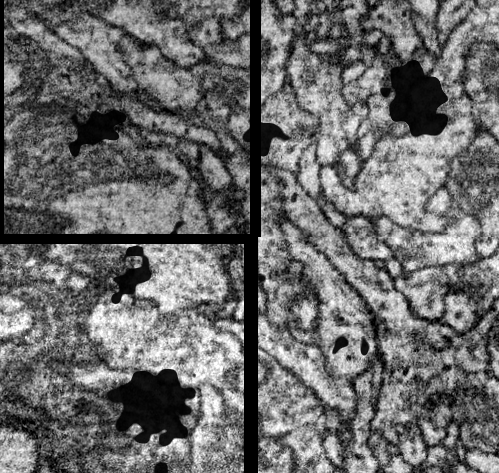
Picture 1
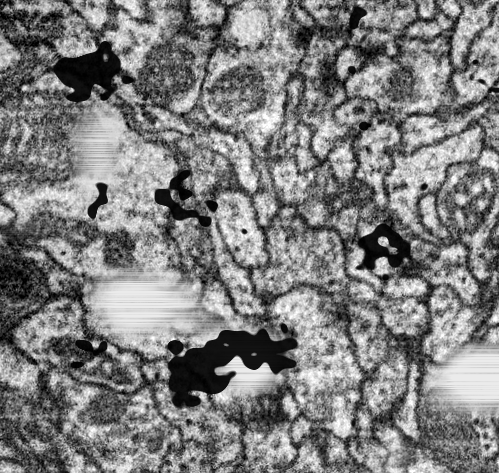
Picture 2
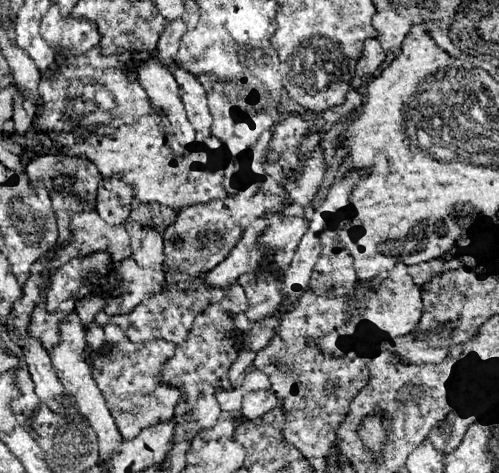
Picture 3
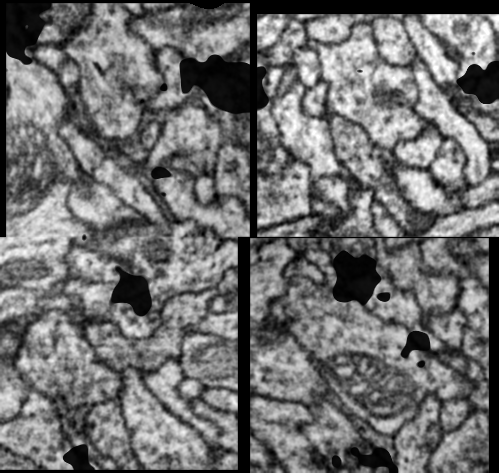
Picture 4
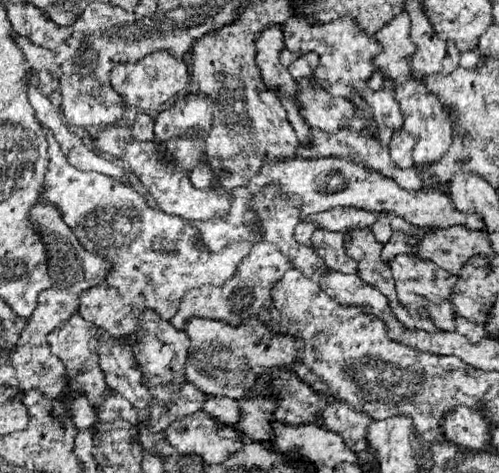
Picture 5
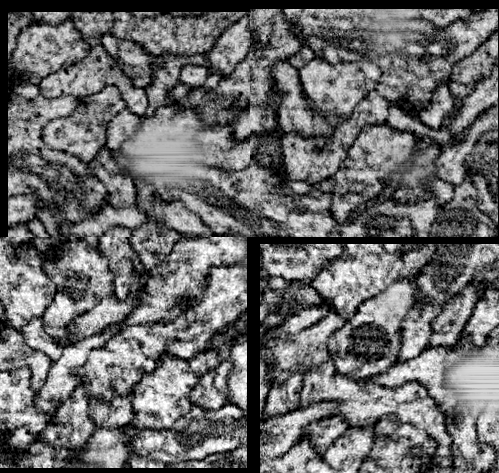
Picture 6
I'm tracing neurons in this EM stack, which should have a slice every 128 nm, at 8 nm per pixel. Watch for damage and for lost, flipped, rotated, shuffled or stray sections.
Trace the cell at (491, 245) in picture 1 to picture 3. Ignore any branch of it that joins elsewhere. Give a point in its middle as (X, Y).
(24, 213)

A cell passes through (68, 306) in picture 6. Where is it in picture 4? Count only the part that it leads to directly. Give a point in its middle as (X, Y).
(440, 292)

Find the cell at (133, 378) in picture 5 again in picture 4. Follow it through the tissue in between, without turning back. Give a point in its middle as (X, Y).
(165, 444)

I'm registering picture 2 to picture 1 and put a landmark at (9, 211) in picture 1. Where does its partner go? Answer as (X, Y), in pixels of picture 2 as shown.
(9, 190)

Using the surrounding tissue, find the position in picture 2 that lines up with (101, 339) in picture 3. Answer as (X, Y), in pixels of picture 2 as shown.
(406, 324)

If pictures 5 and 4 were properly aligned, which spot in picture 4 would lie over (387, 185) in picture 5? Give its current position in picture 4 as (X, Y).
(394, 197)

